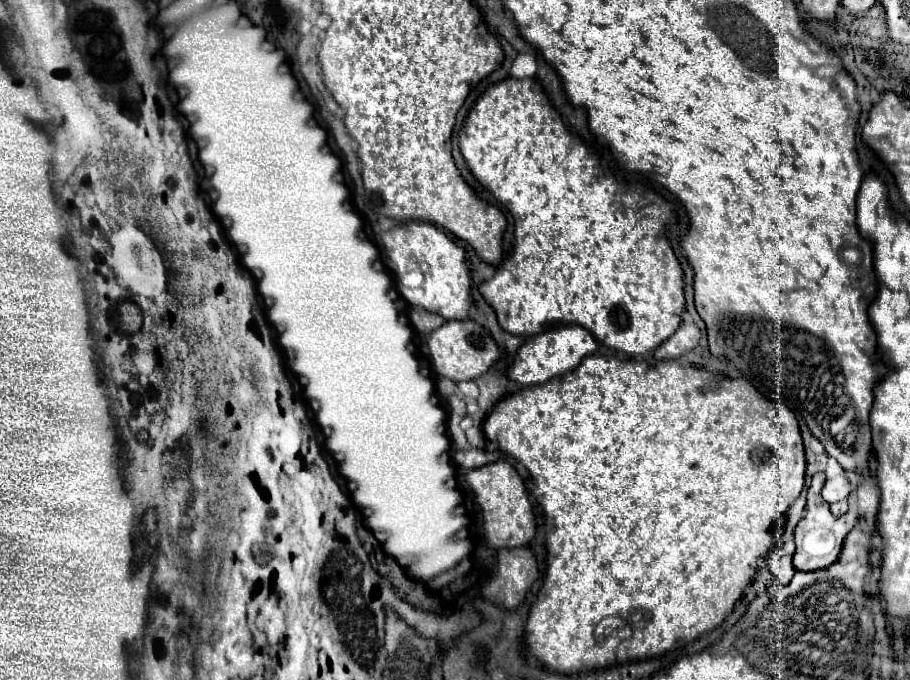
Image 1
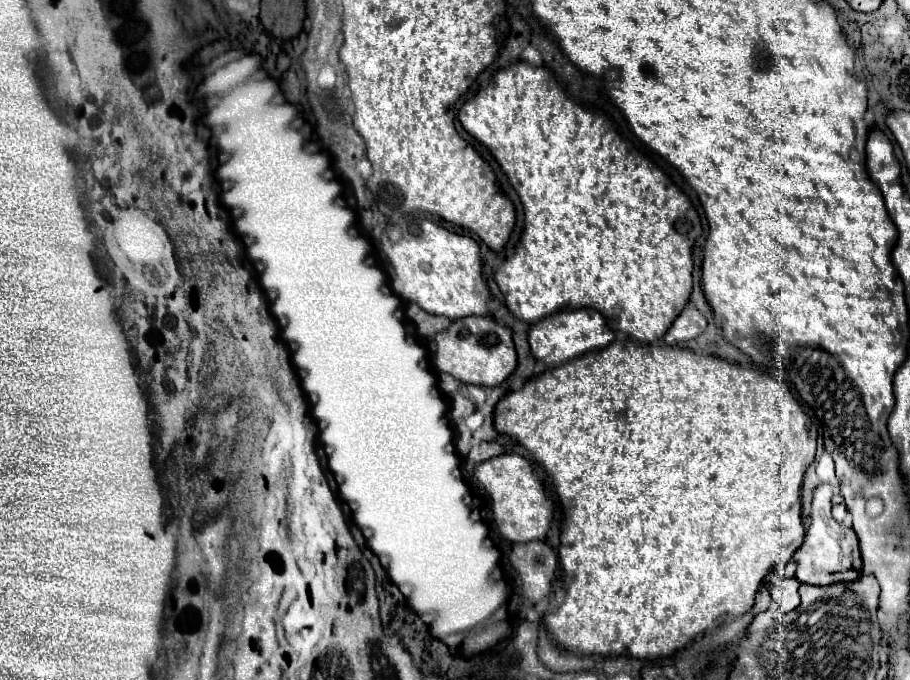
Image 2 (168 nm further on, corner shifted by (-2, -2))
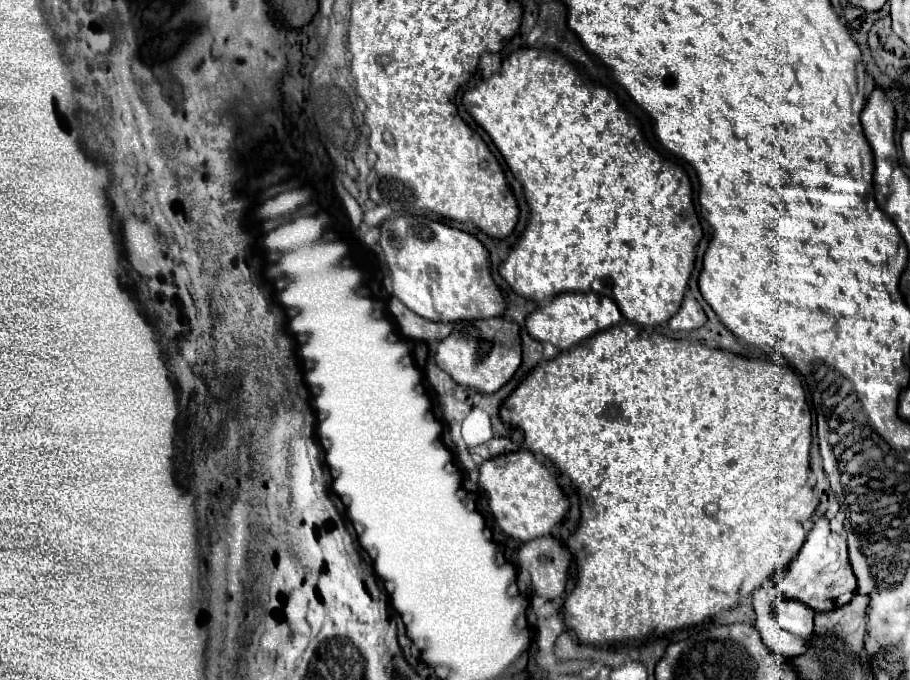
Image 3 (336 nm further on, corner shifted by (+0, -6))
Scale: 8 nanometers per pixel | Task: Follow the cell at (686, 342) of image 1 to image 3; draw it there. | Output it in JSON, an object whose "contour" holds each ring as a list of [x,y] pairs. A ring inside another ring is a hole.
{"contour":[[[686,296],[682,300],[680,310],[668,320],[668,326],[674,332],[696,330],[696,328],[700,328],[704,324],[706,324],[706,314],[704,314],[702,306],[696,302],[696,298],[692,298],[692,296]]]}

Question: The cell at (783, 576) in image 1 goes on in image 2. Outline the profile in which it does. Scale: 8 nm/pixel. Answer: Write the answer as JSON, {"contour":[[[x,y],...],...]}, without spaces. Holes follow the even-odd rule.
{"contour":[[[782,578],[778,584],[772,586],[772,598],[778,602],[782,612],[790,612],[800,604],[800,596],[798,596],[798,588],[800,582],[796,578]]]}

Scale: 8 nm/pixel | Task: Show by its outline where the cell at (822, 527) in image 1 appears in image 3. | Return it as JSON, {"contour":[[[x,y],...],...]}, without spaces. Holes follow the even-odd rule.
{"contour":[[[818,518],[812,532],[806,536],[798,556],[790,562],[788,572],[780,580],[780,594],[788,600],[798,600],[814,612],[828,612],[844,606],[856,594],[856,576],[848,562],[846,540],[830,530],[826,518]]]}

